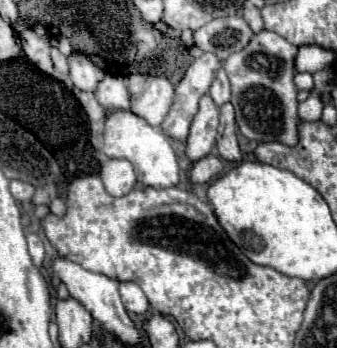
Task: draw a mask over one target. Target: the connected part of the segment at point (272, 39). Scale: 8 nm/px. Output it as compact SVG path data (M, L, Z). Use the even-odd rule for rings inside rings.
M262 30L250 38L250 44L224 62L232 84L230 102L236 108L236 124L240 132L254 142L298 144L298 88L294 86L294 56L298 48L270 30Z

